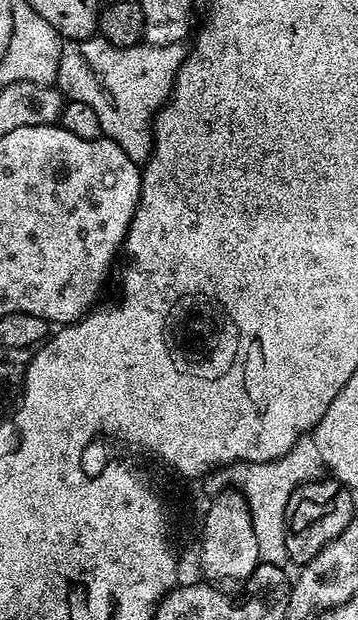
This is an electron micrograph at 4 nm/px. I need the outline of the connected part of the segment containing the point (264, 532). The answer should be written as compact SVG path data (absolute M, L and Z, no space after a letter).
M303 435L299 437L298 442L280 459L250 463L245 466L245 469L246 485L248 488L266 489L263 491L258 505L256 501L252 509L256 543L258 544L258 556L267 565L285 566L288 561L286 555L286 507L281 500L274 501L274 493L270 489L293 491L306 481L315 480L324 469L320 459L320 451L316 451L316 443L313 436Z

